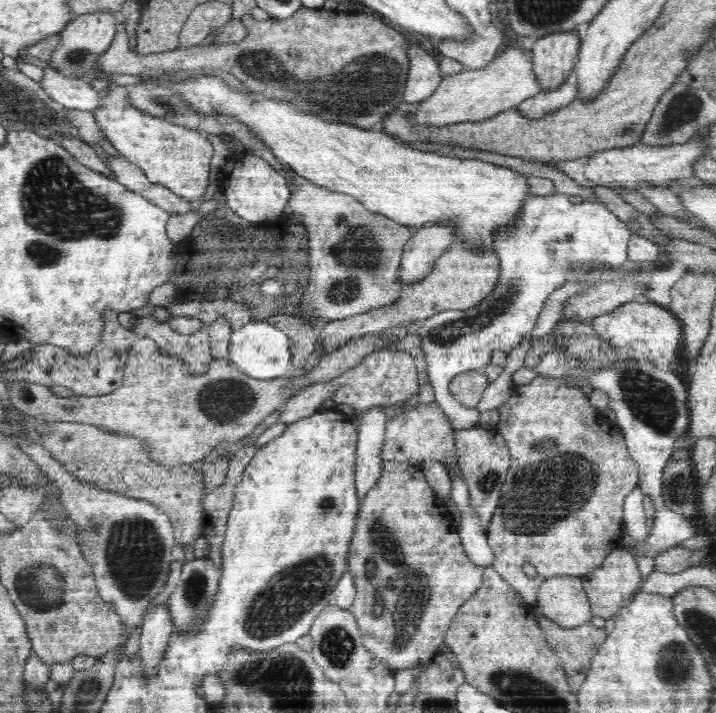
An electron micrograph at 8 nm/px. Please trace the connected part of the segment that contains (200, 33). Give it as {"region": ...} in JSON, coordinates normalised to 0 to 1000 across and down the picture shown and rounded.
{"region":[[[293,1],[274,8],[251,43],[251,67],[281,63],[299,41],[311,38],[323,28],[324,11],[325,7],[310,1]]]}

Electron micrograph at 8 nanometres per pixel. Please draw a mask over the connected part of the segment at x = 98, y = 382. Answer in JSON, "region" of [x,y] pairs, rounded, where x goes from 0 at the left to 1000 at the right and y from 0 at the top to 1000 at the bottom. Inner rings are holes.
{"region":[[[156,433],[144,435],[145,466],[140,480],[116,501],[103,498],[98,492],[74,482],[53,482],[38,502],[38,508],[20,520],[22,534],[53,537],[71,543],[84,540],[99,544],[106,554],[124,557],[145,555],[159,550],[175,527],[175,513],[180,496],[180,488],[190,475],[187,466],[168,456],[165,440]]]}

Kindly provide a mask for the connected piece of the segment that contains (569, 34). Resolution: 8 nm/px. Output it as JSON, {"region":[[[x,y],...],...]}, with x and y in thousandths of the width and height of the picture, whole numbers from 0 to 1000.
{"region":[[[804,42],[763,48],[743,66],[743,100],[757,129],[778,126],[803,97],[811,56]]]}

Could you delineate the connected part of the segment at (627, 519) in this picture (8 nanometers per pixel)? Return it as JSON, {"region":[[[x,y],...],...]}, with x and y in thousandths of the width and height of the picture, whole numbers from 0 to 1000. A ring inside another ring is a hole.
{"region":[[[891,682],[876,693],[870,707],[870,728],[880,753],[899,759],[905,752],[905,729],[899,710],[901,693]]]}

